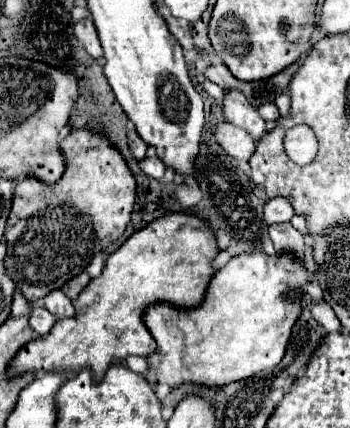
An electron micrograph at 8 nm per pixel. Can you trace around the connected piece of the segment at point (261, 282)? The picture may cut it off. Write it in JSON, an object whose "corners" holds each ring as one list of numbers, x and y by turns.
{"corners":[[242,254,232,258,222,270,218,270,204,294,204,300,196,308,176,308,172,304,150,304,144,314,144,324,154,336,158,350,150,354,148,370,156,374,156,382,178,388,180,384,198,384,208,388,220,388,232,382,246,380,262,370,280,364,292,326,300,316,302,284,308,282,304,264,294,264,290,256,270,258,266,254]]}

